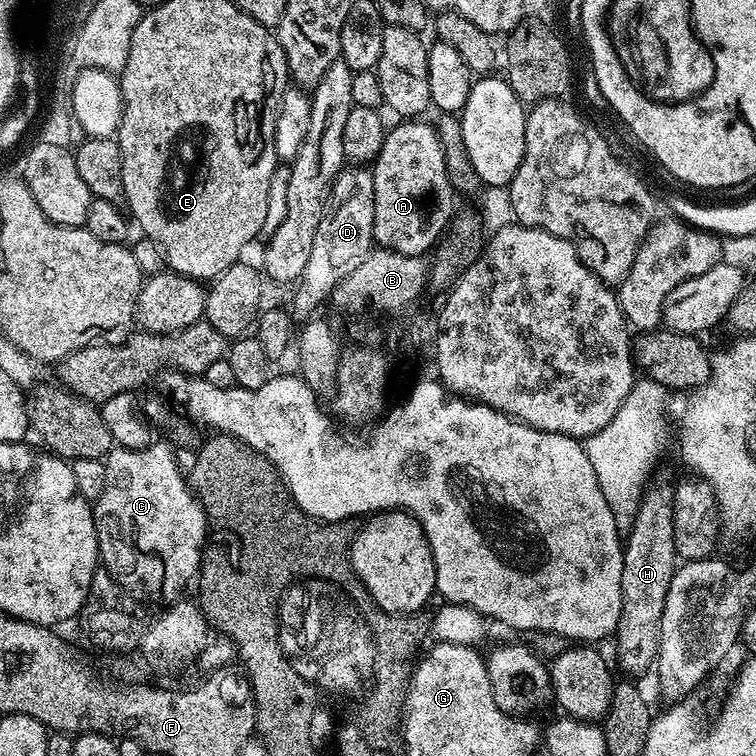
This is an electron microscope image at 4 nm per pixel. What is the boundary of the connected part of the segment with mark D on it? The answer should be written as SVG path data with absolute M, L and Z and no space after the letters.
M364 168L343 169L332 181L331 199L334 203L318 225L310 260L294 284L296 293L292 296L290 308L293 313L301 312L304 318L311 317L320 302L330 292L335 293L339 289L343 280L362 264L374 246L374 186L371 171Z

